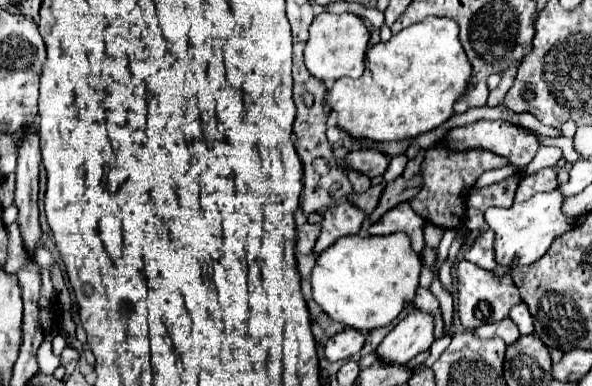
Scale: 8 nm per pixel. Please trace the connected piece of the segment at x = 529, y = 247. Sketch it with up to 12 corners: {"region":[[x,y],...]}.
{"region":[[558,190],[488,208],[498,266],[532,264],[572,230]]}

